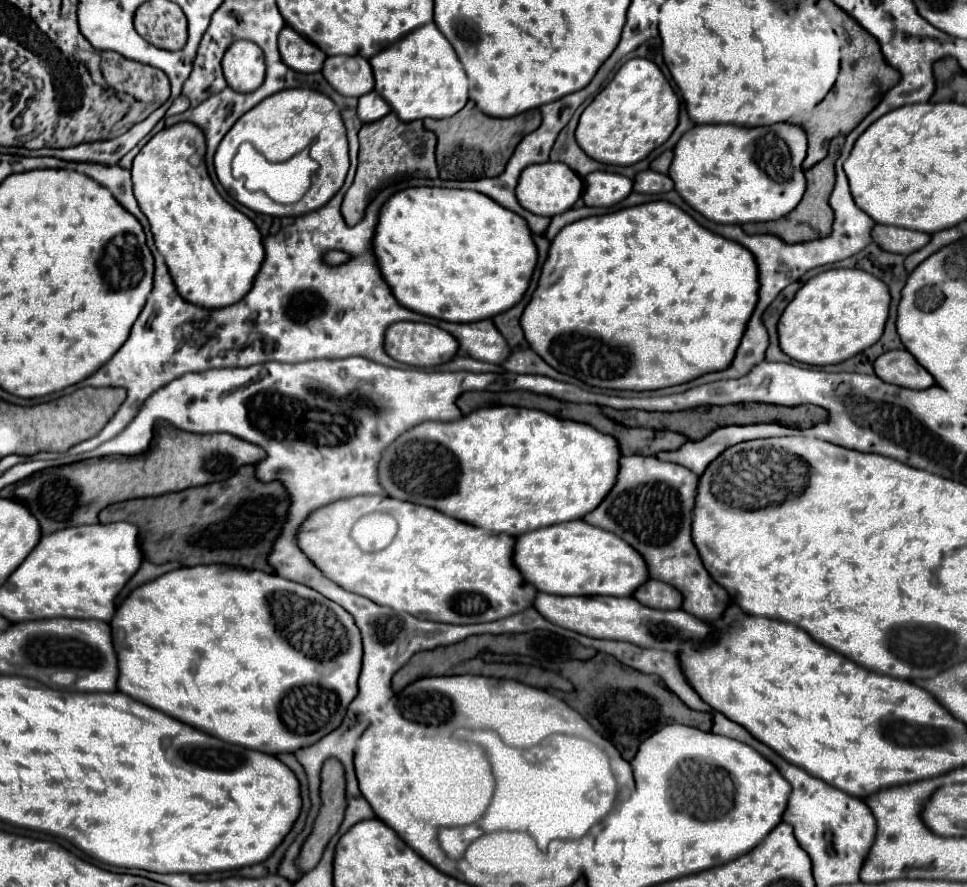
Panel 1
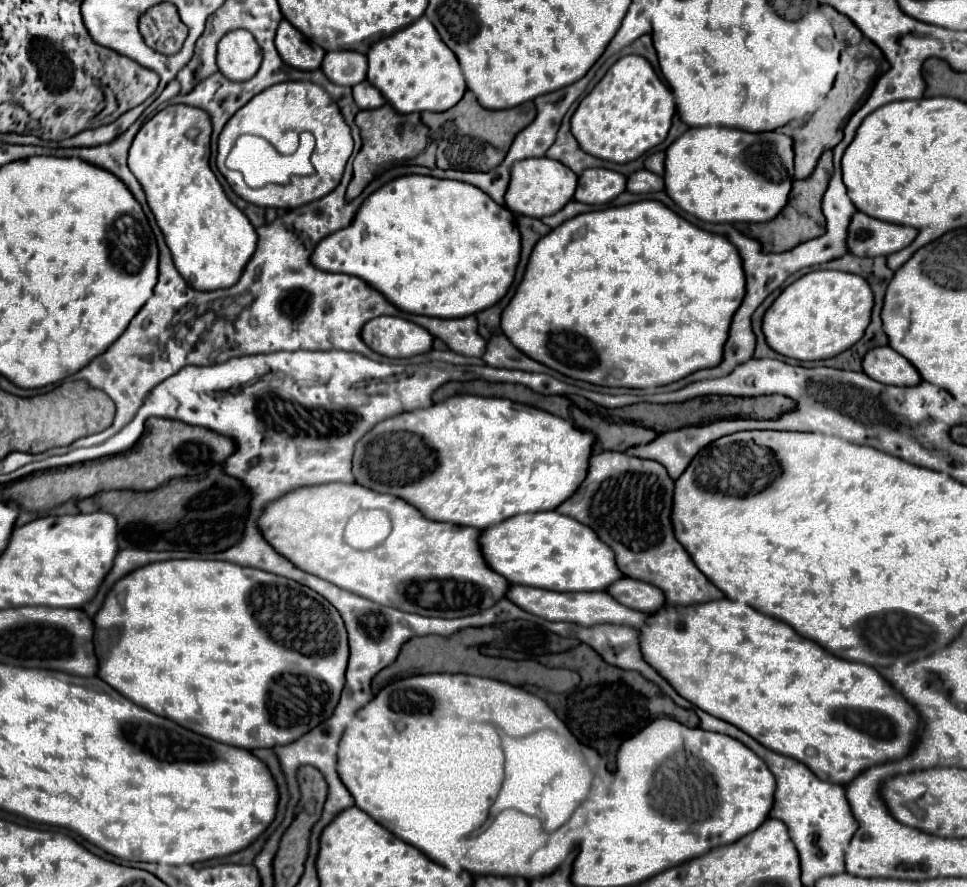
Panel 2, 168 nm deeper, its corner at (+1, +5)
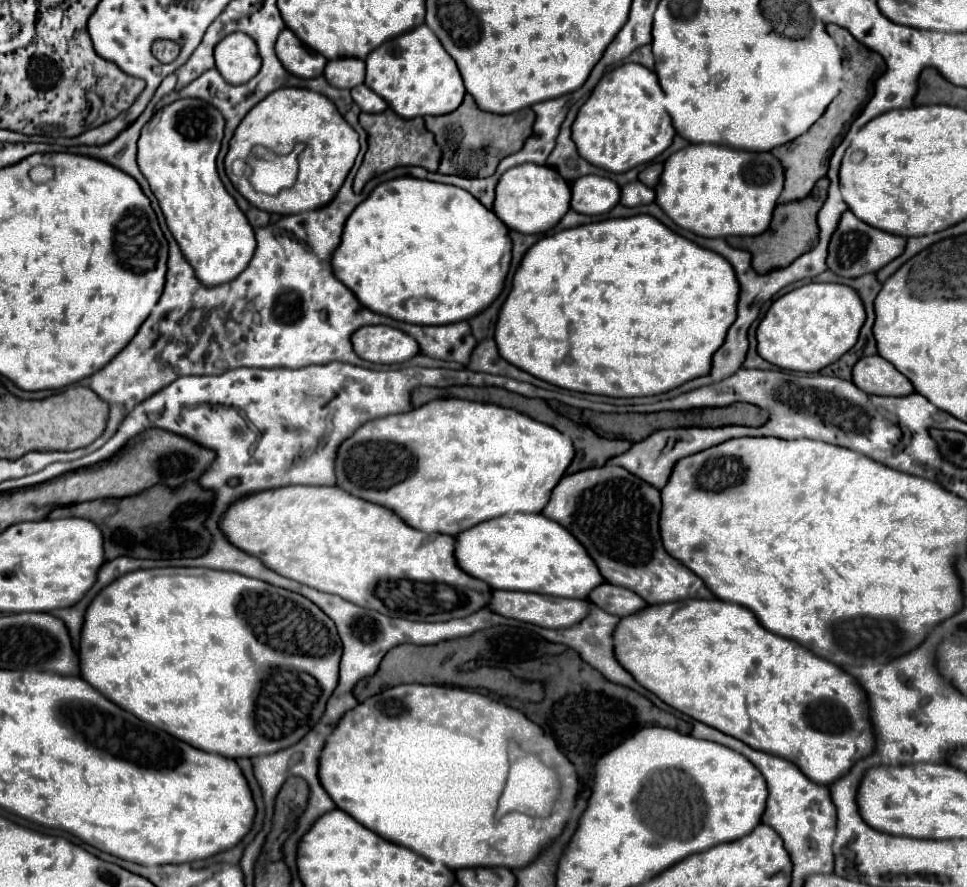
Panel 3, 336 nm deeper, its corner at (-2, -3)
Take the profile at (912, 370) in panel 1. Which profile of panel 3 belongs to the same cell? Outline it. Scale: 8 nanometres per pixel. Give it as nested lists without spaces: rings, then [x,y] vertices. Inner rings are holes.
[[[879,354],[865,356],[853,366],[853,384],[877,396],[907,396],[915,392],[913,384]]]

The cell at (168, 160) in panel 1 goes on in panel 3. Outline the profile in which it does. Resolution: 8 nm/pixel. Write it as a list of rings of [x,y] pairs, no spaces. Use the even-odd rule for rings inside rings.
[[[181,98],[157,110],[153,118],[143,126],[139,138],[139,154],[137,154],[137,164],[143,176],[147,178],[155,198],[159,200],[159,206],[167,218],[167,226],[171,234],[179,242],[181,252],[195,268],[197,278],[205,286],[219,286],[237,278],[247,268],[255,252],[255,232],[247,222],[245,214],[239,210],[235,198],[225,190],[217,174],[215,160],[221,148],[223,130],[225,130],[225,120],[215,106],[205,104],[199,98]]]

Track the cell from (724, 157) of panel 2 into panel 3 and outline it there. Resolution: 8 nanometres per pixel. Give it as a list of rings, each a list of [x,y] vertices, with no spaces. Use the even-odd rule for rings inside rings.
[[[691,144],[665,162],[659,184],[655,186],[655,202],[661,210],[681,228],[691,230],[705,238],[727,238],[727,236],[757,236],[769,228],[773,208],[783,190],[783,166],[771,152],[743,152],[727,146]]]

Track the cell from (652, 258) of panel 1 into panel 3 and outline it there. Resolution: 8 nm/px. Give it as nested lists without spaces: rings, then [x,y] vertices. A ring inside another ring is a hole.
[[[633,216],[633,218],[615,218],[605,222],[593,222],[583,224],[575,228],[561,230],[553,236],[547,236],[539,240],[535,246],[531,246],[515,276],[513,286],[499,310],[499,318],[495,324],[495,342],[497,350],[501,352],[501,358],[509,360],[513,366],[533,374],[535,378],[541,378],[553,386],[571,390],[571,392],[585,392],[585,394],[601,394],[601,396],[613,396],[613,398],[635,398],[635,396],[655,396],[667,390],[673,390],[681,386],[683,382],[689,382],[697,376],[705,376],[711,370],[711,358],[715,350],[725,340],[725,334],[729,326],[735,320],[737,314],[737,296],[739,286],[733,268],[725,258],[703,250],[701,246],[695,246],[693,242],[681,238],[679,234],[671,232],[667,226],[663,226],[653,216]]]

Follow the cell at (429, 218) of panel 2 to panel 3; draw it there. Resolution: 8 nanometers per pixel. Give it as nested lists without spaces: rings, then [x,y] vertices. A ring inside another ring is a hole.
[[[403,176],[403,178],[395,178],[395,180],[387,180],[383,184],[379,184],[347,218],[345,228],[343,228],[343,238],[339,248],[335,250],[335,256],[331,258],[333,264],[333,272],[335,276],[355,294],[355,298],[361,302],[361,306],[367,306],[369,310],[389,316],[393,320],[401,320],[401,322],[409,322],[409,324],[449,324],[449,322],[461,322],[461,320],[469,320],[473,316],[477,316],[479,312],[483,312],[503,290],[503,282],[505,276],[509,272],[509,264],[511,264],[511,240],[509,240],[509,230],[503,222],[499,222],[499,218],[487,210],[485,206],[481,206],[481,202],[477,202],[477,198],[473,198],[467,190],[463,188],[455,188],[449,184],[439,184],[439,182],[429,182],[429,180],[419,180],[419,178],[411,178],[411,176]]]

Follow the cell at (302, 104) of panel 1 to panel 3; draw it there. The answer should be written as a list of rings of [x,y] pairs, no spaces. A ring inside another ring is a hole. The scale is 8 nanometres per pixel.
[[[281,88],[269,94],[269,98],[261,100],[237,126],[235,136],[229,144],[229,152],[225,156],[225,168],[233,186],[253,206],[283,216],[327,206],[343,186],[357,154],[357,132],[347,124],[347,120],[339,114],[335,104],[327,96],[307,88]],[[297,142],[305,142],[305,150],[299,158],[299,174],[295,184],[289,190],[281,190],[277,196],[257,192],[245,178],[245,162],[249,160],[253,146],[267,146],[279,154],[287,154]]]

